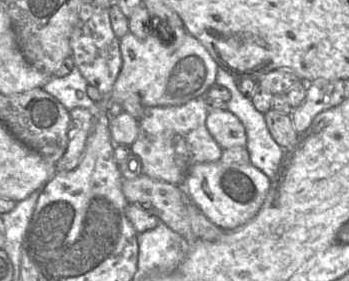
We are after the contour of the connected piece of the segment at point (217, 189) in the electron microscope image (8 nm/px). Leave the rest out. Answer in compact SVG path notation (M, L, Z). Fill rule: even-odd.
M220 160L193 165L182 184L204 215L224 231L233 231L252 220L261 209L271 187L267 175L252 164L225 164Z

